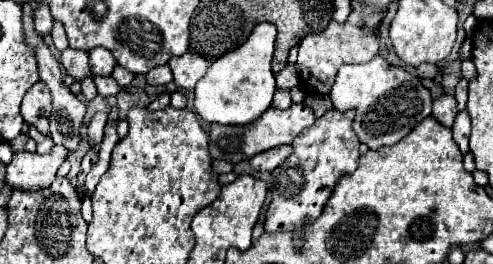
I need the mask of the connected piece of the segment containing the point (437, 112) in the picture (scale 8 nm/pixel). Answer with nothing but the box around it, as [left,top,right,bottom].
[432,94,458,126]

